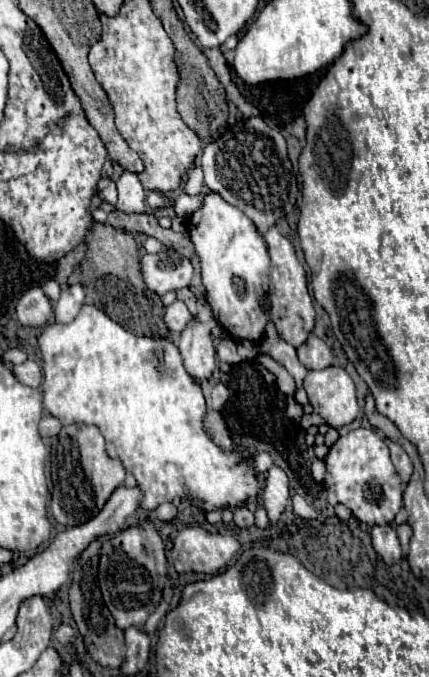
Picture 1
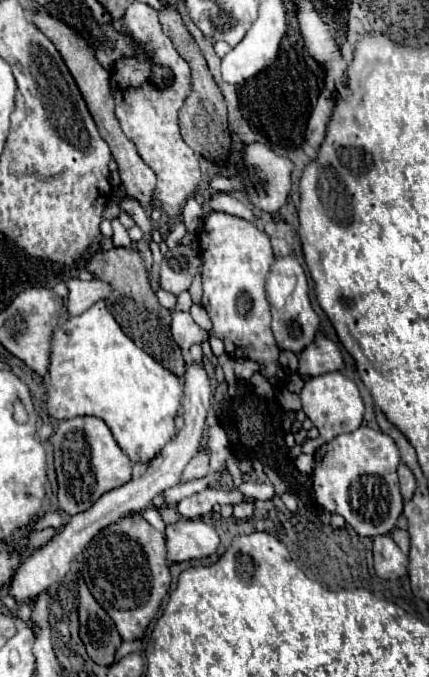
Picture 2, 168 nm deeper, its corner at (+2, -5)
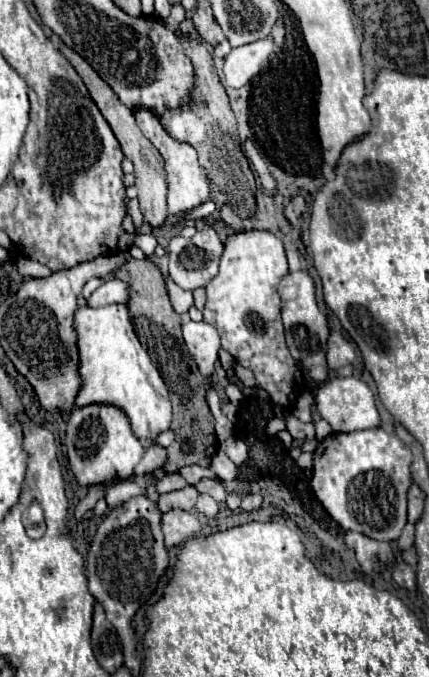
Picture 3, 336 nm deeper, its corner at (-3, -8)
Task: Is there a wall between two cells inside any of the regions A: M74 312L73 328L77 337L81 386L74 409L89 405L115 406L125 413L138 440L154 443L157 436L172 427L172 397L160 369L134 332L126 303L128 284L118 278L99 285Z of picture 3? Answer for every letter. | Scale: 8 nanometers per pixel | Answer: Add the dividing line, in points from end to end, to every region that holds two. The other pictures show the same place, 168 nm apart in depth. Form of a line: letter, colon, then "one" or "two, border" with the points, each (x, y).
A: two, border (84, 303), (91, 307), (118, 302), (125, 304)

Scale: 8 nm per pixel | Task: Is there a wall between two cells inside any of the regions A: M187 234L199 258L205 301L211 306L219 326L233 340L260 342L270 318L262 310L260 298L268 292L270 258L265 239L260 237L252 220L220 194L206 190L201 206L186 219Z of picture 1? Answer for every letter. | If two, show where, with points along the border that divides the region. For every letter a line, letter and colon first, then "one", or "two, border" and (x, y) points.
A: one

